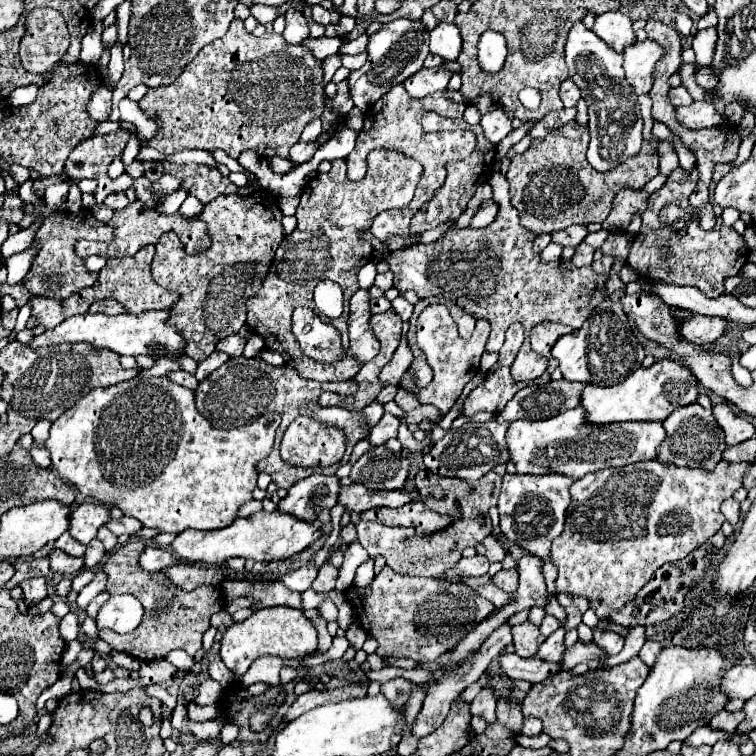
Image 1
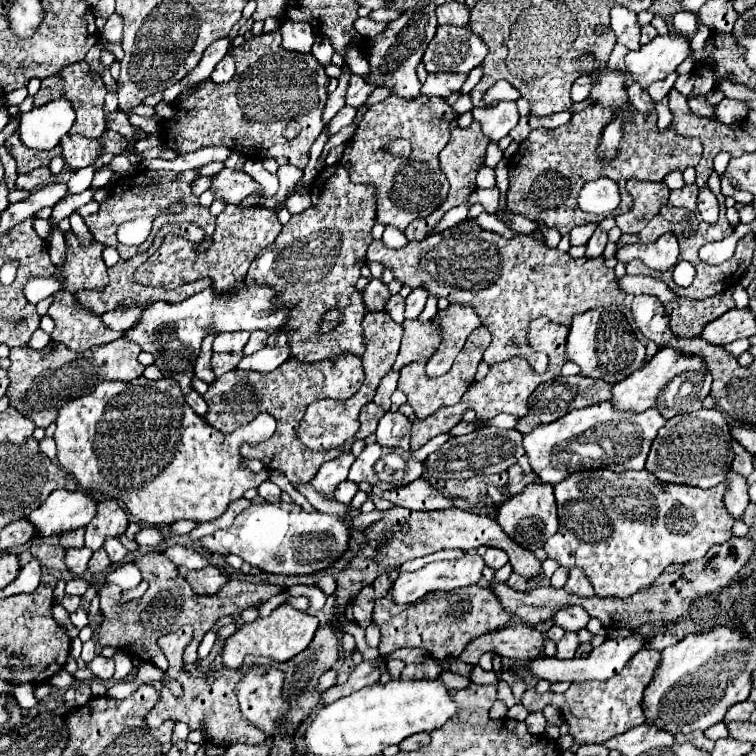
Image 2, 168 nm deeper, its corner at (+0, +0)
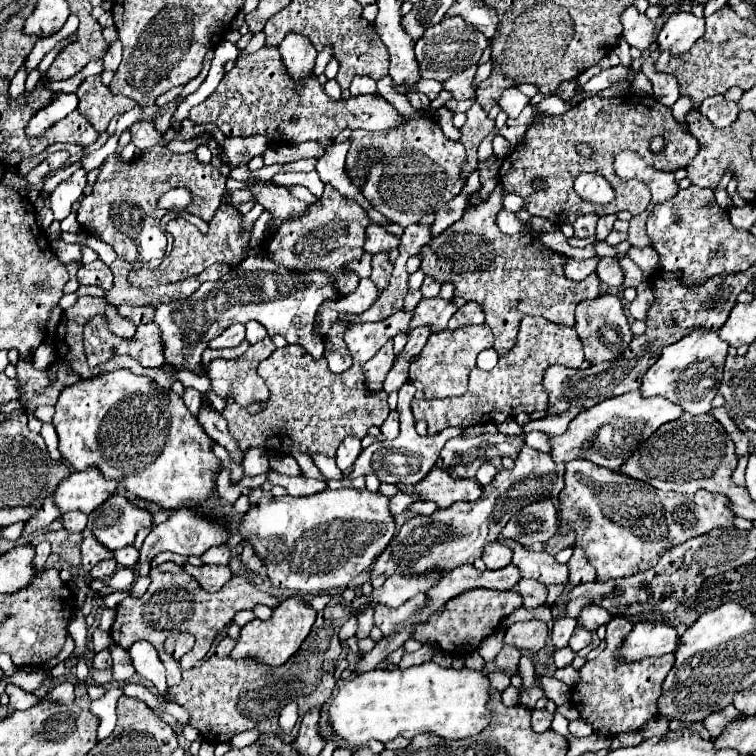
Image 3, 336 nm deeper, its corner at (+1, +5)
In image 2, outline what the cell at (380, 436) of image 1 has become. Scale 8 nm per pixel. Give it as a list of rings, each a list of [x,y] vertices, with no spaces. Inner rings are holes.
[[[388,411],[376,429],[376,437],[380,445],[394,449],[410,449],[410,421],[406,415]]]

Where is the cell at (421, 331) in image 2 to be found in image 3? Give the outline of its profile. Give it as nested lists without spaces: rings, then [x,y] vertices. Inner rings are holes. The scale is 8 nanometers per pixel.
[[[439,296],[421,300],[413,312],[407,332],[415,330],[419,326],[429,326],[431,332],[441,332],[447,328],[447,322],[455,314],[455,310],[457,308],[451,304],[451,300],[441,300]]]

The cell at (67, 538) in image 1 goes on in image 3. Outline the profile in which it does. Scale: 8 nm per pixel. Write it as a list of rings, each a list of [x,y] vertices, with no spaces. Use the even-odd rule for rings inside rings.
[[[69,512],[67,516],[63,516],[63,526],[69,532],[83,532],[87,526],[87,514],[83,512]]]

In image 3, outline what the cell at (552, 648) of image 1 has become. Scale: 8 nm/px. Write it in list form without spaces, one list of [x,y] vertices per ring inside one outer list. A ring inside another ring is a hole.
[[[577,626],[575,632],[573,632],[573,636],[571,636],[571,640],[569,640],[569,648],[573,652],[579,652],[581,648],[585,648],[589,644],[591,644],[591,632],[585,630],[585,628],[581,628],[581,626]]]

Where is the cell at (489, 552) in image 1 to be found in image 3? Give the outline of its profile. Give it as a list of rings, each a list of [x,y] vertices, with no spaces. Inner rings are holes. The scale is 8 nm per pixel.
[[[489,542],[485,546],[481,558],[489,570],[499,570],[499,568],[505,568],[507,564],[511,564],[511,556],[513,556],[513,552],[507,546],[503,546],[499,542]]]

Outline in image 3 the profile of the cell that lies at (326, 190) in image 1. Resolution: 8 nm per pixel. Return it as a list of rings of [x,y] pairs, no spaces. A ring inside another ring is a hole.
[[[325,184],[323,196],[315,204],[309,204],[303,216],[283,222],[271,238],[263,240],[263,244],[267,256],[275,264],[295,272],[325,272],[339,294],[351,294],[359,284],[359,276],[349,272],[347,264],[363,256],[365,228],[369,222],[369,216],[357,202],[341,196],[331,184]]]

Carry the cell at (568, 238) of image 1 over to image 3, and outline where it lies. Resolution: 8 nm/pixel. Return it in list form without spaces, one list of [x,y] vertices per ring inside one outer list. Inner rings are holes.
[[[583,214],[575,220],[573,228],[575,228],[575,238],[587,238],[595,234],[595,224],[597,224],[599,216],[597,214]]]

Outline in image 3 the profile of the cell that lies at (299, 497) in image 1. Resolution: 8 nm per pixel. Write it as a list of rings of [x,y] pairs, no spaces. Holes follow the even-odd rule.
[[[347,438],[347,440],[343,440],[339,444],[337,456],[335,456],[337,466],[341,470],[347,470],[355,462],[355,456],[359,456],[359,452],[361,452],[361,440],[359,438]]]

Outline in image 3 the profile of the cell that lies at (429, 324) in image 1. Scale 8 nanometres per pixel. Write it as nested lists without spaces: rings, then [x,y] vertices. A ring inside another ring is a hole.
[[[463,326],[455,332],[437,332],[431,334],[419,357],[409,366],[409,382],[425,394],[427,400],[463,396],[467,392],[467,378],[471,368],[475,368],[477,354],[493,346],[491,328],[483,326]]]

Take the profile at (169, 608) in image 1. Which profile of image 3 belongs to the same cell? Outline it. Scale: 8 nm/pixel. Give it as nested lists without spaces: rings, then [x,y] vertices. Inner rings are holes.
[[[165,562],[151,568],[151,586],[141,598],[127,596],[117,606],[117,618],[111,628],[111,638],[121,648],[129,648],[137,640],[151,642],[157,648],[159,658],[165,666],[167,685],[172,687],[180,684],[181,670],[189,670],[205,658],[215,636],[219,634],[221,628],[225,628],[233,620],[233,614],[239,610],[251,610],[255,604],[265,604],[269,608],[275,608],[279,604],[279,598],[257,590],[255,584],[251,584],[243,576],[233,576],[219,592],[207,594],[199,588],[197,580],[183,570],[183,566],[175,562]],[[167,630],[181,630],[195,634],[193,650],[185,654],[179,663],[164,651],[163,640],[167,638]]]

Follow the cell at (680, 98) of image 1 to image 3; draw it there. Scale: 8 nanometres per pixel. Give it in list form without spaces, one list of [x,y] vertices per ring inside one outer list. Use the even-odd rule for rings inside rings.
[[[711,96],[701,102],[699,112],[707,116],[715,126],[727,126],[735,120],[739,114],[739,108],[735,102],[727,102],[723,96]]]

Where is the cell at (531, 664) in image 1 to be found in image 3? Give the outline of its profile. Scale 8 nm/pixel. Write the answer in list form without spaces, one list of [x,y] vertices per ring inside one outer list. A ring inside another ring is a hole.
[[[637,622],[627,638],[621,642],[621,648],[615,656],[619,662],[635,662],[649,656],[663,656],[675,652],[677,632],[661,622]]]

